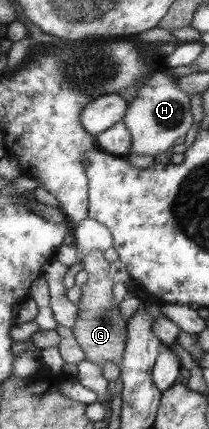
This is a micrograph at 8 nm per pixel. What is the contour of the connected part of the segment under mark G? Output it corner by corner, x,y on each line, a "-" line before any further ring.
90,250
82,259
82,270
87,278
77,301
78,314
74,320
71,334
84,353
84,360
93,362
102,367
105,362
119,364
123,359
124,344
127,344
126,324
122,314
118,312
119,306
112,304
112,278
108,274
108,262
102,258
102,251

